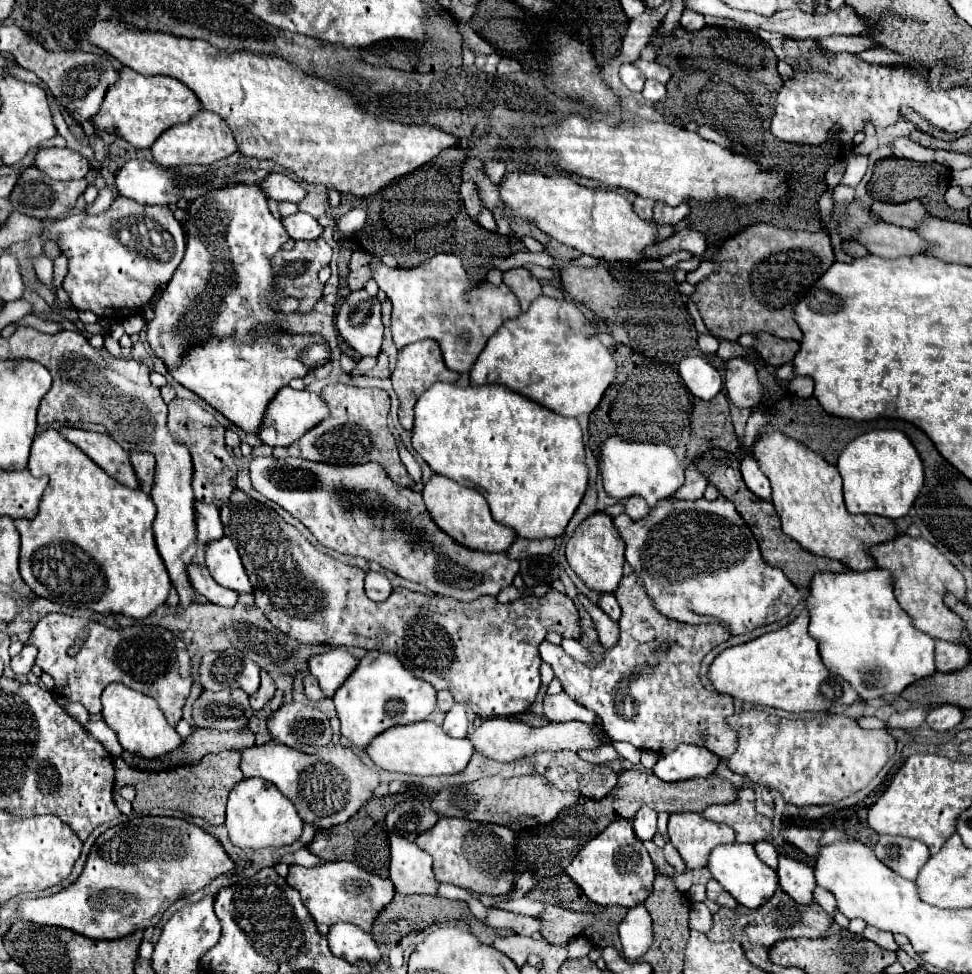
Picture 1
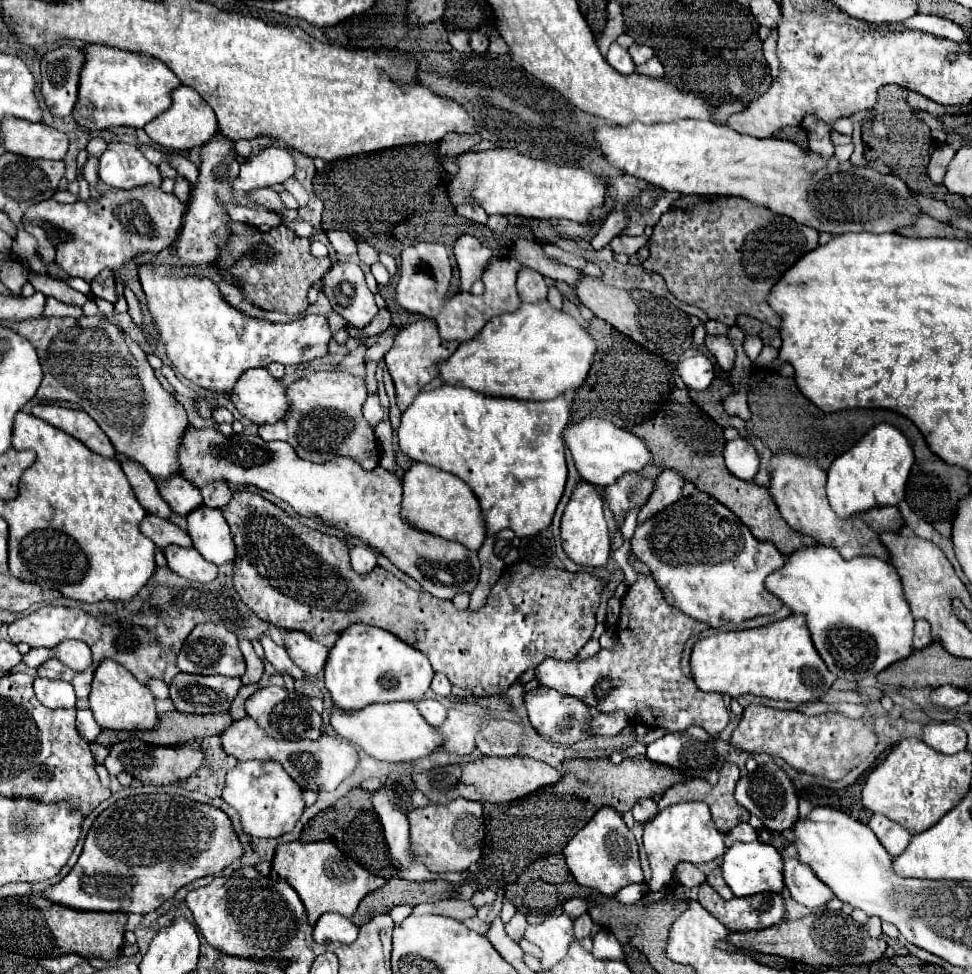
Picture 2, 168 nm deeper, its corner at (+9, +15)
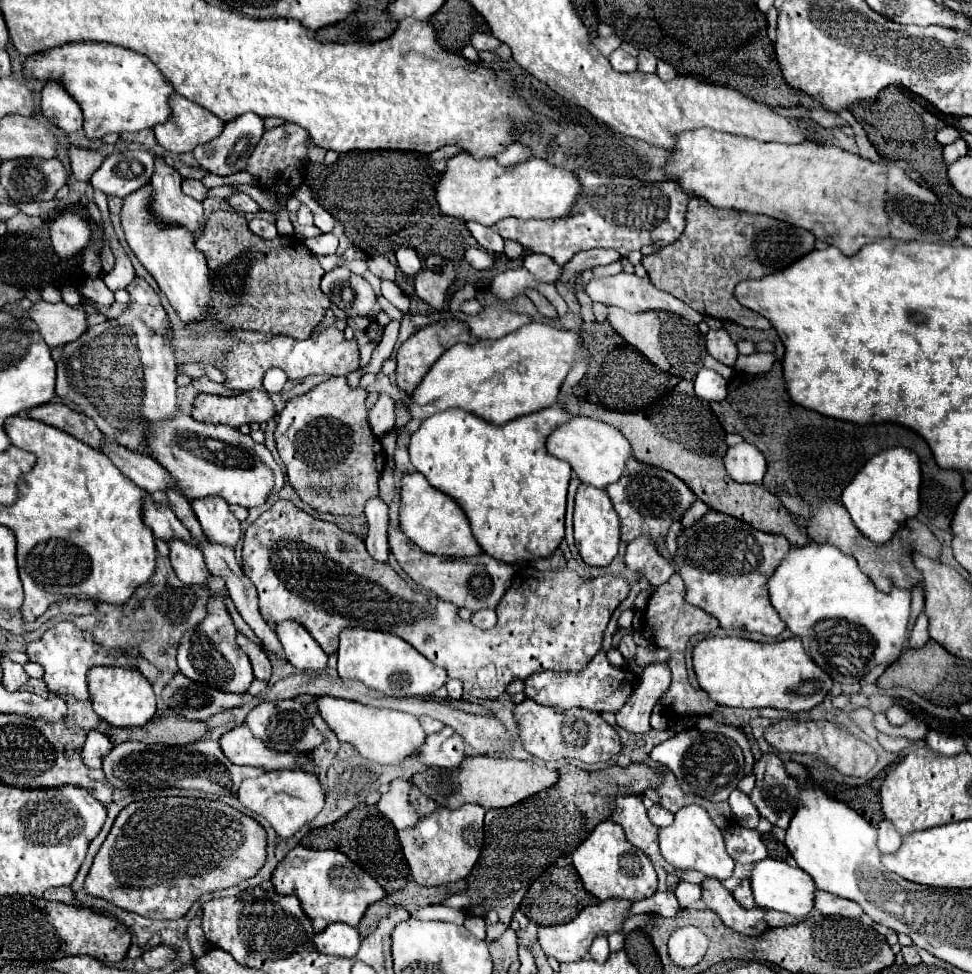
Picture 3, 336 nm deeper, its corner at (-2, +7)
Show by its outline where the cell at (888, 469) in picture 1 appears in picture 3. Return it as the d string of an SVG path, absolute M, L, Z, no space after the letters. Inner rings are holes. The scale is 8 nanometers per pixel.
M891 447L873 455L853 481L843 489L841 503L851 515L855 527L875 543L885 543L909 517L917 515L919 509L919 485L921 469L919 457L907 447Z

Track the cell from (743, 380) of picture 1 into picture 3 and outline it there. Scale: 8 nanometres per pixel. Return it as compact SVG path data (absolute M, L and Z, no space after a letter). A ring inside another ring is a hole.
M725 329L721 331L709 331L705 335L705 345L707 345L707 353L711 357L715 357L717 361L725 363L725 365L735 365L737 357L739 357L739 351L737 351L737 345L733 343L733 339L729 337L729 333Z

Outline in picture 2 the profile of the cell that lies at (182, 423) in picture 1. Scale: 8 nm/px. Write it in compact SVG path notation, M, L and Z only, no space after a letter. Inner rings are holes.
M224 481L208 483L206 487L200 489L200 493L202 493L202 499L204 499L206 507L224 507L232 497L232 491Z

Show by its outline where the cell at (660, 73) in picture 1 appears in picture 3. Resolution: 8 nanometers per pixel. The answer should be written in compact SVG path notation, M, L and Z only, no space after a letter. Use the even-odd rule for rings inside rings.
M641 49L639 55L637 55L637 61L639 61L639 71L643 71L643 73L655 73L655 69L657 69L657 57L651 51Z

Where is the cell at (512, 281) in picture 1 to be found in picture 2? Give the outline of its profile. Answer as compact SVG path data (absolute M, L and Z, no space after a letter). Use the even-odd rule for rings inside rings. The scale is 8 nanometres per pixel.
M522 269L518 275L518 295L524 303L538 303L546 299L548 287L544 277L538 275L534 269Z

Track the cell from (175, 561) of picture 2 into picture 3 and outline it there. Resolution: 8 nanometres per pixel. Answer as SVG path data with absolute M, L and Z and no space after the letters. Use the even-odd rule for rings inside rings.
M171 541L171 565L177 573L177 577L187 585L205 585L211 577L207 563L199 549L193 549L193 545L183 545L183 541Z

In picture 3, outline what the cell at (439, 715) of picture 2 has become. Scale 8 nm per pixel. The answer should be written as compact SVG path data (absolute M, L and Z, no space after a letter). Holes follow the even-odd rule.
M429 715L419 717L419 721L421 721L421 727L425 729L425 733L427 733L427 735L437 733L437 731L441 731L441 729L445 727L445 725L441 725L441 721L439 721L439 719L433 719L433 717L429 717Z

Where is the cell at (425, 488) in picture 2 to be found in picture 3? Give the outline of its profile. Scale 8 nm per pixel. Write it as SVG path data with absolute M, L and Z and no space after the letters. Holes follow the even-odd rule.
M417 471L403 475L399 525L403 533L427 553L445 555L445 557L473 557L483 553L477 539L473 537L469 519L461 509L461 505L453 497L431 487L429 481Z

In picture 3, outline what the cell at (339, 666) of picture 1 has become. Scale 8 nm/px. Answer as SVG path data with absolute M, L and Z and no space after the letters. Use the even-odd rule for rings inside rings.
M281 623L277 625L277 637L291 665L301 671L323 671L327 667L327 653L309 635L303 625Z

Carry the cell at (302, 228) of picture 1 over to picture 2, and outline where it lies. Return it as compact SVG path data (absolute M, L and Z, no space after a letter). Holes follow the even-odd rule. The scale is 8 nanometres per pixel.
M252 189L252 191L248 191L248 197L250 197L250 201L264 205L270 211L284 211L284 205L282 205L278 193L272 189Z

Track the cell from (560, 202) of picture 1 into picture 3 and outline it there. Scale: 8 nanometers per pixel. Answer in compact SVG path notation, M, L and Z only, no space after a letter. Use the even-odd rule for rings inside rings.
M459 153L447 161L447 171L437 183L439 209L445 215L495 225L505 217L523 219L559 219L573 215L581 195L579 179L543 159L529 157L513 167L503 167L495 159L475 159L469 153Z

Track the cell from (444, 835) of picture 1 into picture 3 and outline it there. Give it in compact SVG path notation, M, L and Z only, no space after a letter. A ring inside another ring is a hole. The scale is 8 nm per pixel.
M467 803L455 811L437 807L431 815L421 817L419 825L415 825L413 829L405 829L405 833L399 833L403 855L411 867L415 883L433 887L465 879L481 855L483 817L485 809L481 805Z

